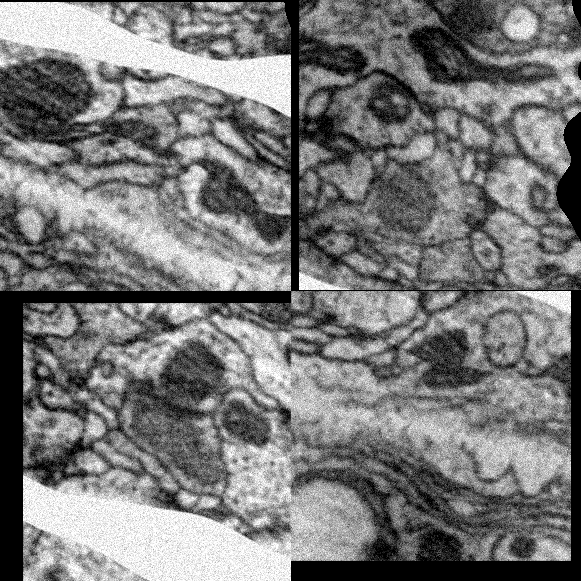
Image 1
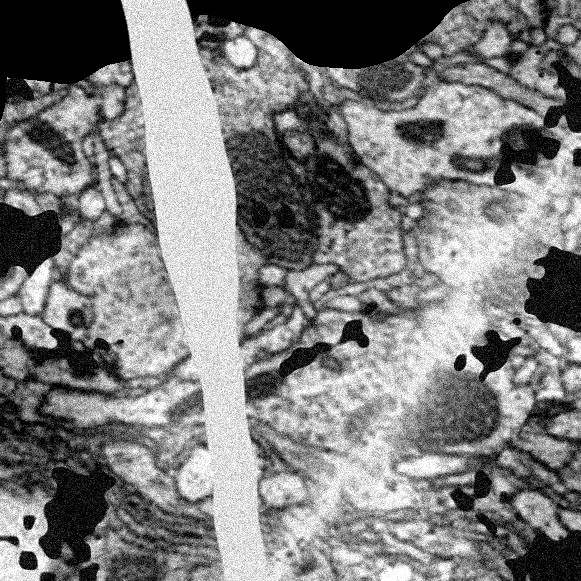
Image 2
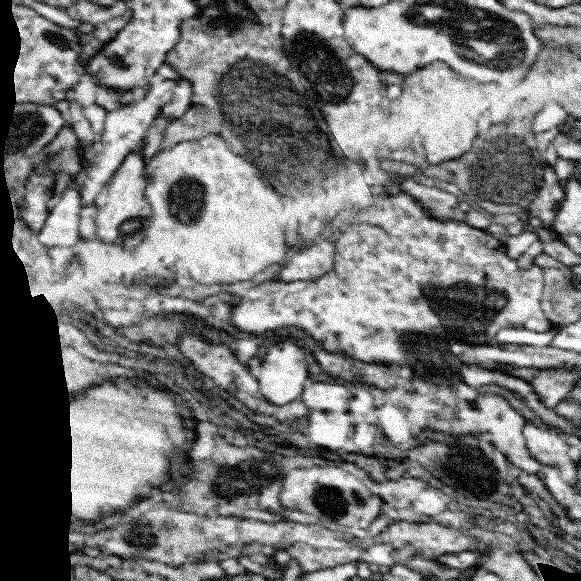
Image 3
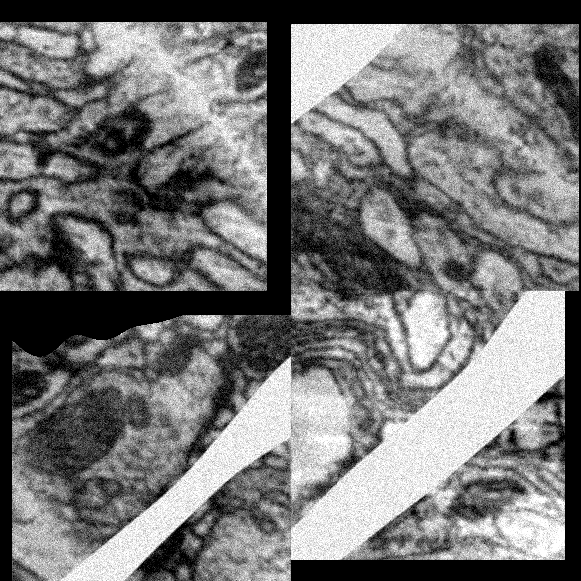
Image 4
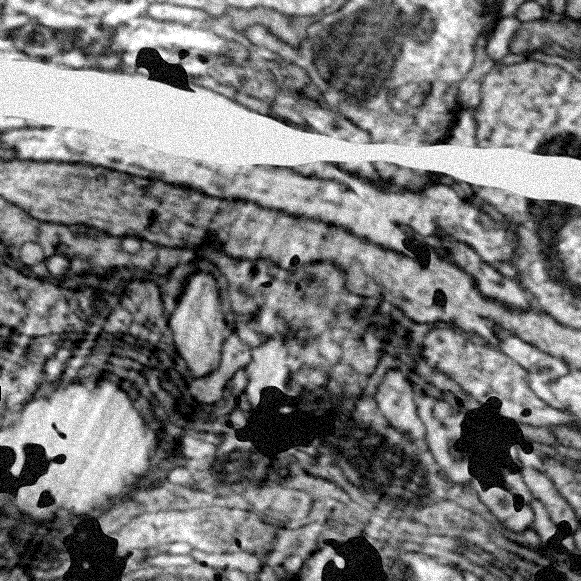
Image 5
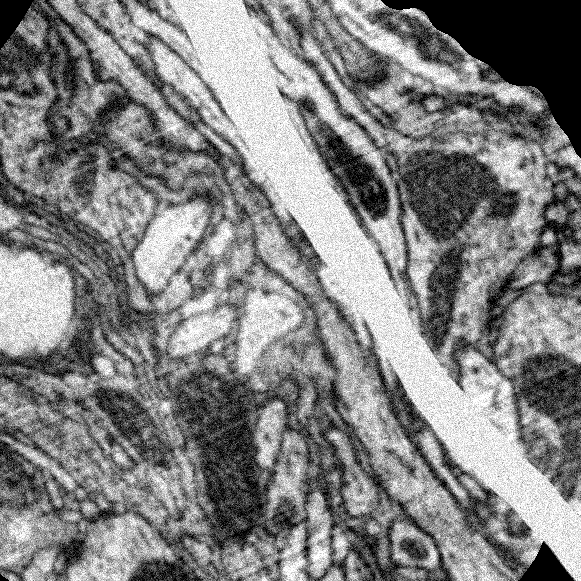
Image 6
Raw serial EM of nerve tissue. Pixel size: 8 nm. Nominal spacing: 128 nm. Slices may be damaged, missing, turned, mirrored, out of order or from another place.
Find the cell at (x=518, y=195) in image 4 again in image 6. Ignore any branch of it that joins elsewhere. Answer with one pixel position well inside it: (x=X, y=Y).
(x=412, y=547)

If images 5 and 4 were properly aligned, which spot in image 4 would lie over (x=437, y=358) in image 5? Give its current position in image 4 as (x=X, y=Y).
(x=429, y=159)

